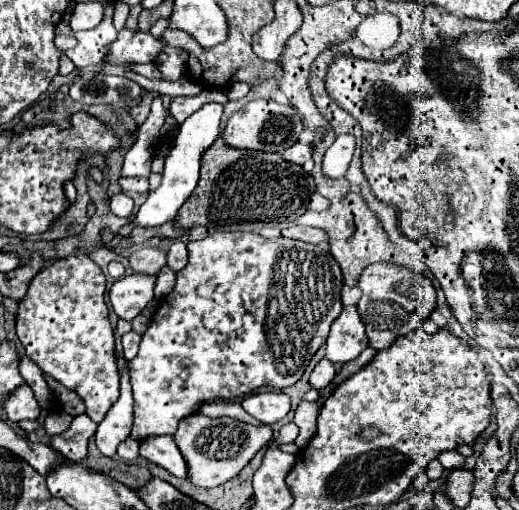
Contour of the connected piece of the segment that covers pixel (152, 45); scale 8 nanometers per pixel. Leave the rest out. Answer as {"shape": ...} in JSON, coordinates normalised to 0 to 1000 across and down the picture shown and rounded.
{"shape":[[[235,55],[227,63],[227,75],[204,94],[208,94],[208,110],[200,114],[200,125],[231,129],[247,137],[250,125],[301,122],[316,86],[304,75],[297,75],[289,63]]]}

